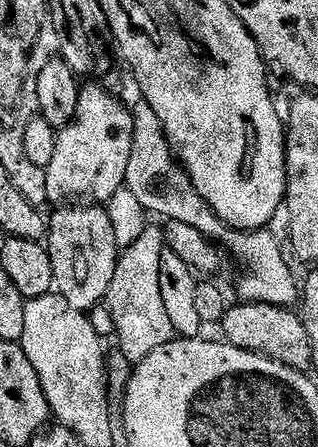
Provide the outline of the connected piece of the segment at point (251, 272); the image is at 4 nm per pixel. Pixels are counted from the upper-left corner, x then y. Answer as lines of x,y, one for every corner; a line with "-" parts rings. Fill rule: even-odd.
145,101
139,102
139,107
136,106
133,108
132,114
134,116
134,141
132,143
132,157
128,159
128,173
126,174
126,181
124,186
127,187
127,189
131,190
133,194
135,194
137,200
140,201
140,204
143,205
143,209
147,213
153,213
155,211
158,215
163,215
163,220
169,221
169,220
178,220
180,222
183,222
185,225
192,225
193,228
198,229
200,233
207,236
207,238
214,241
214,243
221,245
229,254
234,254
234,259
236,262
239,263
240,266
243,267
246,272
242,275
242,280
238,283
238,299
248,302
248,303
267,303
268,305
276,305
277,307
288,307
293,308
295,304
299,302
300,299
300,283
294,280
294,275
292,272
290,272
290,263
291,260
288,258
287,252
284,250
282,252
282,247
280,244
278,244
278,239
276,236
273,235
273,230
270,229
263,229
260,231
238,231
234,227
230,227
225,223
224,221
220,221
220,217
216,217
216,213
211,209
211,207
208,205
208,201
204,201
204,197
200,197
200,193
196,193
196,189
192,185
192,181
190,180
190,174
187,173
185,167
182,166
181,162
176,158
174,154
174,148
170,146
170,143
166,140
166,134
162,132
162,126
160,125
160,117
156,117
156,113
152,113
152,109
150,106
145,103

